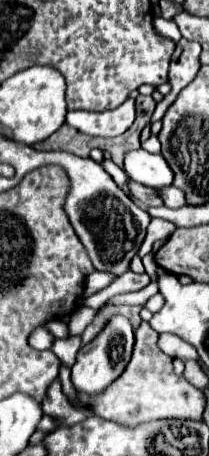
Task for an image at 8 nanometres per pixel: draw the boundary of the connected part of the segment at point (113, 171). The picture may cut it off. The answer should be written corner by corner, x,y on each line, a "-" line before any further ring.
104,160
102,162
102,166
104,166
104,170
114,178
114,182
118,184
118,186
126,186
128,184
128,178
126,178
126,174
112,162
112,160

